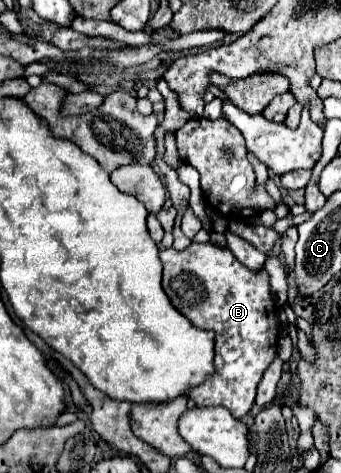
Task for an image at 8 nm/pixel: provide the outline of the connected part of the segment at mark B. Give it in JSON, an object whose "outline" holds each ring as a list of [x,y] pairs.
{"outline":[[[192,242],[182,252],[166,248],[160,260],[164,264],[162,286],[172,306],[196,328],[216,334],[214,374],[200,386],[188,388],[186,398],[196,406],[224,406],[234,418],[244,418],[254,404],[264,370],[278,358],[278,306],[272,300],[268,272],[248,270],[228,248],[210,242]]]}

